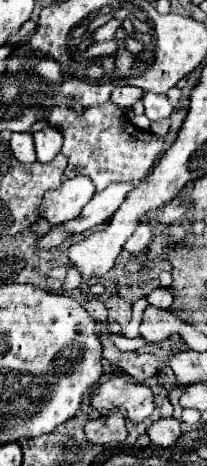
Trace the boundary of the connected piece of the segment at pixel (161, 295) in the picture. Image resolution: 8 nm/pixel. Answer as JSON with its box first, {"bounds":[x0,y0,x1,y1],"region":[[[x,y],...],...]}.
{"bounds":[147,290,175,310],"region":[[[153,290],[153,292],[147,296],[147,300],[149,300],[151,306],[163,308],[163,310],[171,310],[171,304],[175,302],[175,296],[171,296],[169,290]]]}

